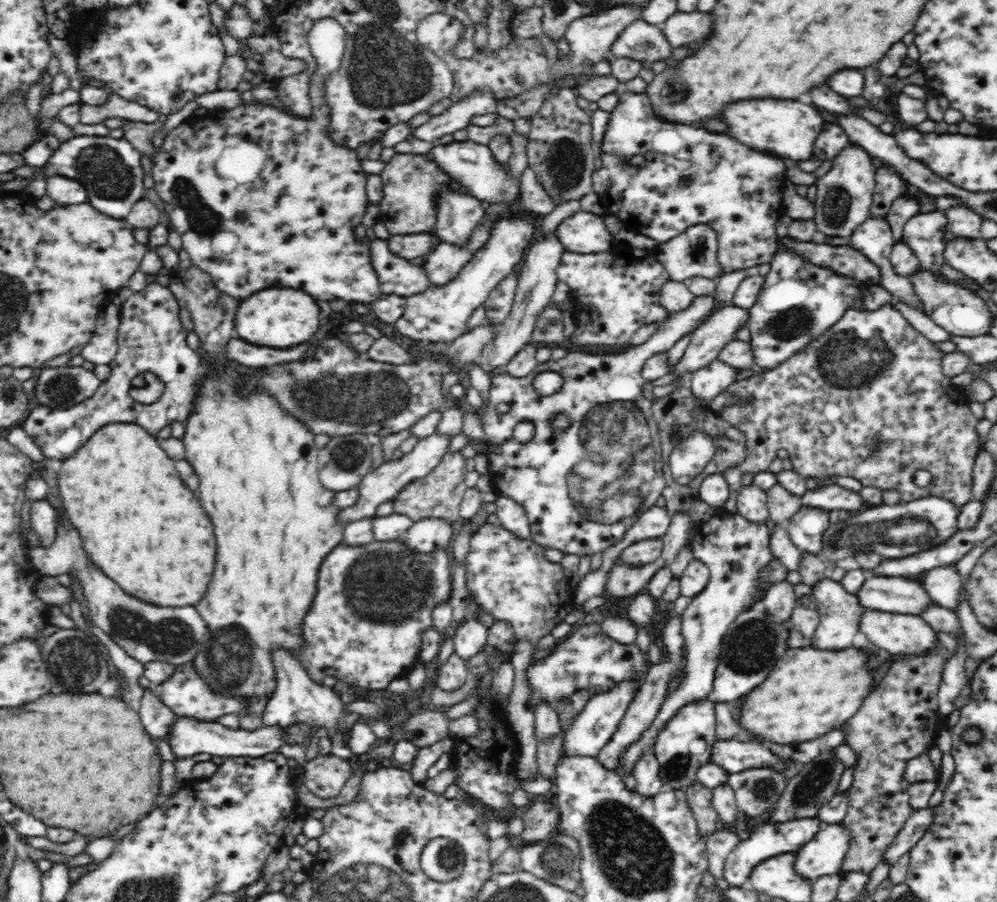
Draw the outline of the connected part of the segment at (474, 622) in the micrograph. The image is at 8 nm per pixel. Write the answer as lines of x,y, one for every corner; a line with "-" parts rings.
470,615
458,626
453,636
455,653
464,661
474,658
480,652
480,648
486,644
488,631
486,626

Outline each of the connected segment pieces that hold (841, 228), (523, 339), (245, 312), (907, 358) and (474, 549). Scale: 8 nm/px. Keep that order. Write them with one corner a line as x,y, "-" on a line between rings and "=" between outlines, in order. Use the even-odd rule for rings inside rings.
855,143
844,148
833,158
830,170
814,183
817,198
813,203
813,221
816,223
819,236
839,236
848,239
859,224
872,216
870,208
873,204
876,169
872,163
872,156
=
552,231
545,234
545,237
538,237
536,244
533,244
526,253
525,263
518,274
518,286
514,292
514,304
510,314
501,325
496,325
495,338
480,352
477,361
490,377
494,377
498,372
504,372
504,367
514,358
514,354
533,342
532,334
537,316
552,304
556,284
560,281
556,275
556,268
564,251
566,247
556,238
556,231
=
264,288
240,301
235,316
235,332
242,340
256,346
288,349
306,343
318,330
318,302
307,292
296,288
=
888,304
882,306
876,312
870,312
870,310
868,312
860,312
860,310
852,308
852,310
844,312
844,316
836,324
832,324
826,332
822,332
816,339
816,341
809,342
800,353
792,354
792,356
788,357
788,360
778,364
774,370
766,370
762,374
755,373
755,375
747,379
738,380
726,388
726,393
732,395
732,404
722,405
724,407
722,416
724,416
725,421
730,422
730,425
736,426
738,430
744,432
747,444
746,452
748,452
746,453
745,461
740,466
732,467
722,472
722,476
728,481
730,490
741,488
741,476
746,474
746,472
756,474
756,472
768,470
776,451
784,448
784,450
790,452
789,458
792,462
793,471
805,478
817,478
819,481
827,476
850,476
850,478
860,480
862,486
874,486
881,488
883,491
897,490
900,493
902,502
906,503
918,500
920,497
937,496
952,501
957,507
960,507
973,500
972,470
974,462
976,462
976,456
978,456
978,450
980,450
980,439
978,439
978,433
976,433
976,424
978,424
979,419
976,416
972,416
970,405
968,405
969,399
966,398
966,394
964,392
958,394
958,387
953,386
950,381
951,378
943,373
941,360
944,353
938,352
932,342
928,342
922,334
918,334
918,331
912,330
912,326
904,320
904,316
900,312
896,312
-
918,470
928,470
932,475
933,479
927,486
918,487
914,483
914,474
=
482,522
475,526
470,540
470,552
468,552
468,555
466,556
466,587
468,588
468,591
470,591
469,596
473,596
472,599
474,599
475,604
479,606
481,610
488,612
495,619
495,621
510,623
514,629
515,639
517,641
527,640
531,644
533,650
536,650
536,646
538,646
538,640
540,640
540,638
548,636
548,634
551,634
552,630
554,630
558,624
565,622
566,614
564,614
564,608
560,608
559,604
564,602
564,600
559,600
558,592
563,588
564,585
569,585
570,583
570,580
568,580
564,575
564,568
561,566
561,564
548,561
544,557
544,550
545,549
543,546
535,544
531,538
522,540
502,526
496,527
491,523

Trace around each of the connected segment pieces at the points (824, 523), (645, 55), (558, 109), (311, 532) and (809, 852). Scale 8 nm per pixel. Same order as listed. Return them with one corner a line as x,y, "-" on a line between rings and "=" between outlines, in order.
804,506
784,524
792,543
802,552
817,555
823,550
824,534
831,532
829,513
820,508
=
642,18
629,24
620,33
610,52
616,59
632,59
652,65
659,61
669,63
672,49
661,27
=
560,89
552,98
542,102
540,111
530,117
532,128
527,135
527,159
537,181
546,190
555,205
580,201
592,190
596,154
592,150
590,115
578,106
574,90
=
214,368
214,370
220,372
218,378
204,382
204,386
198,388
198,392
194,396
194,408
192,408
192,414
184,420
185,435
182,439
185,446
185,459
193,466
195,473
199,476
198,498
200,498
200,504
204,506
206,514
210,516
210,520
214,524
216,542
218,542
216,572
212,576
212,582
208,586
206,596
202,598
202,602
198,606
195,606
207,626
207,633
204,635
199,657
194,659
194,665
196,672
202,674
204,681
208,680
208,684
212,684
212,688
236,688
236,692
239,692
240,696
254,696
250,706
237,712
239,728
253,731
265,725
262,723
260,716
264,714
266,702
272,699
277,688
276,669
272,666
272,655
269,653
277,647
291,649
291,652
296,653
296,650
304,644
304,637
300,634
301,624
305,620
306,613
312,607
312,600
316,597
321,565
325,557
336,548
336,545
343,543
346,524
338,521
338,512
341,508
334,505
335,492
328,490
320,482
319,464
317,463
318,449
314,444
315,434
312,434
311,429
304,424
300,424
300,422
296,422
290,414
282,412
278,402
264,392
252,394
250,398
244,398
244,400
238,398
234,386
236,386
236,380
240,378
240,374
232,372
234,368
=
841,823
823,826
810,842
806,842
794,853
794,871
812,880
826,874
841,874
840,864
844,862
845,853
848,852
848,834

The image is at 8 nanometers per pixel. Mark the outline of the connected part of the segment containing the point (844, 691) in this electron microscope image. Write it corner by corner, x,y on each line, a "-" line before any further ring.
809,645
804,648
788,648
772,667
762,684
749,695
744,712
739,712
739,728
750,732
749,740
764,738
769,742
794,746
820,738
838,730
841,725
860,710
870,694
872,680
870,654
848,646
846,650
818,650

